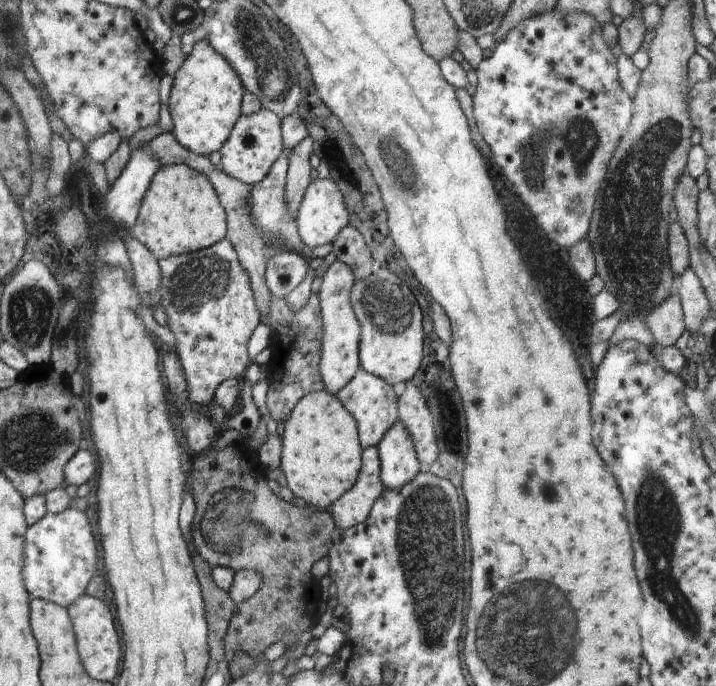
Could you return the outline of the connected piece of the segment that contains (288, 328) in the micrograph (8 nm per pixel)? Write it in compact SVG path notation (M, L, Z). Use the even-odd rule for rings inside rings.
M312 293L306 304L304 304L300 310L296 310L296 312L290 310L285 298L276 298L276 296L272 296L272 300L270 300L268 314L266 314L266 318L264 318L264 325L270 328L271 343L269 346L273 350L272 359L267 365L271 371L268 373L266 408L268 408L272 420L276 420L277 423L284 422L284 420L288 421L288 418L291 417L294 406L296 406L303 397L307 397L308 394L320 391L324 388L319 372L323 336L323 322L320 310L320 300L316 293Z

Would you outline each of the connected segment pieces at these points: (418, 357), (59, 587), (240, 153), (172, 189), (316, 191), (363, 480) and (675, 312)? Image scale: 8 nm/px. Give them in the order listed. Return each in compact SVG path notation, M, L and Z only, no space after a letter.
M382 270L374 272L361 282L356 282L351 290L351 306L363 326L363 341L360 346L360 359L363 368L371 374L378 375L384 382L398 384L409 382L416 375L422 362L424 350L424 328L422 312L408 290L408 286L398 280L392 272Z
M69 507L59 514L50 513L43 521L31 526L27 540L27 576L28 590L32 599L50 600L59 606L72 606L80 597L87 594L86 586L96 574L96 540L90 528L86 514Z
M262 108L259 113L252 115L243 115L238 124L231 132L230 140L223 146L218 153L222 155L220 168L230 178L244 182L246 185L258 185L270 172L272 164L283 155L283 136L282 120L274 111Z
M186 164L164 165L154 174L141 203L131 236L150 248L159 260L208 249L227 238L228 222L215 184Z
M318 177L317 180L311 182L303 204L299 207L299 214L295 218L302 242L309 250L312 250L336 241L346 228L350 214L348 214L348 207L344 206L344 196L340 194L340 188L329 177L326 179Z
M369 447L364 452L364 474L359 474L360 482L356 482L350 490L347 491L336 501L328 510L331 518L335 519L336 527L341 530L351 529L354 526L362 525L371 516L374 502L382 496L386 489L382 482L382 460L379 459L377 447Z
M676 291L646 318L645 324L657 345L663 348L675 347L687 329L686 320L683 319L682 300Z

